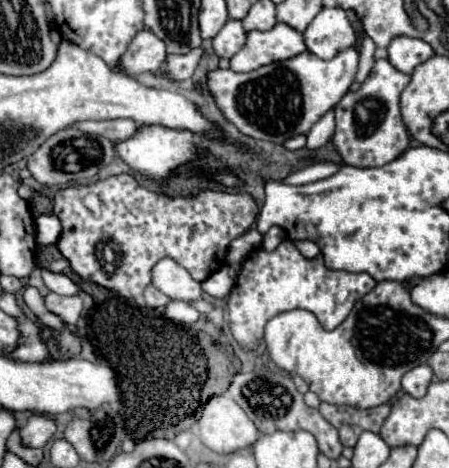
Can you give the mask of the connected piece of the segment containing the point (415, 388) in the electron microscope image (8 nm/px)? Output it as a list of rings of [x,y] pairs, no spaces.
[[[418,365],[414,369],[410,369],[404,377],[402,377],[402,389],[410,395],[410,397],[424,397],[428,385],[432,381],[432,369],[428,365]]]

